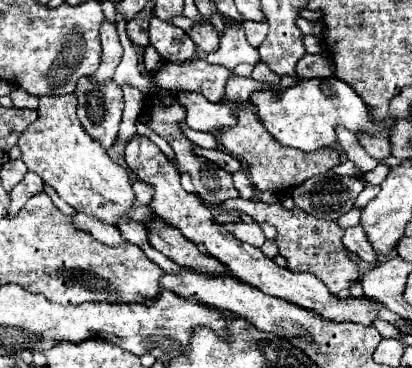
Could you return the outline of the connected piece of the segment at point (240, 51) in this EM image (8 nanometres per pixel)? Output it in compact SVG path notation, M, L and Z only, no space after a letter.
M226 22L226 32L220 38L220 48L216 52L208 54L206 60L210 64L220 64L220 66L232 70L244 62L254 66L260 62L260 56L258 56L258 50L248 44L244 30L240 26L230 26Z

